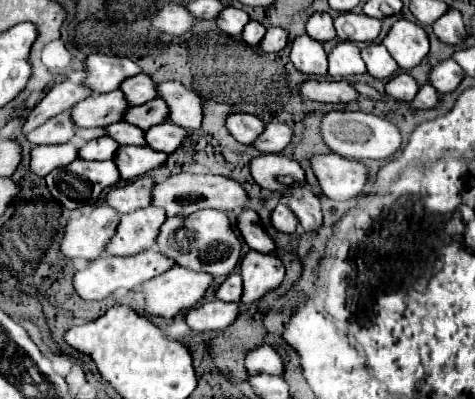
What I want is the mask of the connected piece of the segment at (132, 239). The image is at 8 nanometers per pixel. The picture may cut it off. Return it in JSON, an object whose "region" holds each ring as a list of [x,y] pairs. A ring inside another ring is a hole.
{"region":[[[156,206],[122,214],[114,242],[106,248],[106,254],[134,256],[142,250],[150,250],[156,244],[160,226],[166,222],[166,212]]]}

